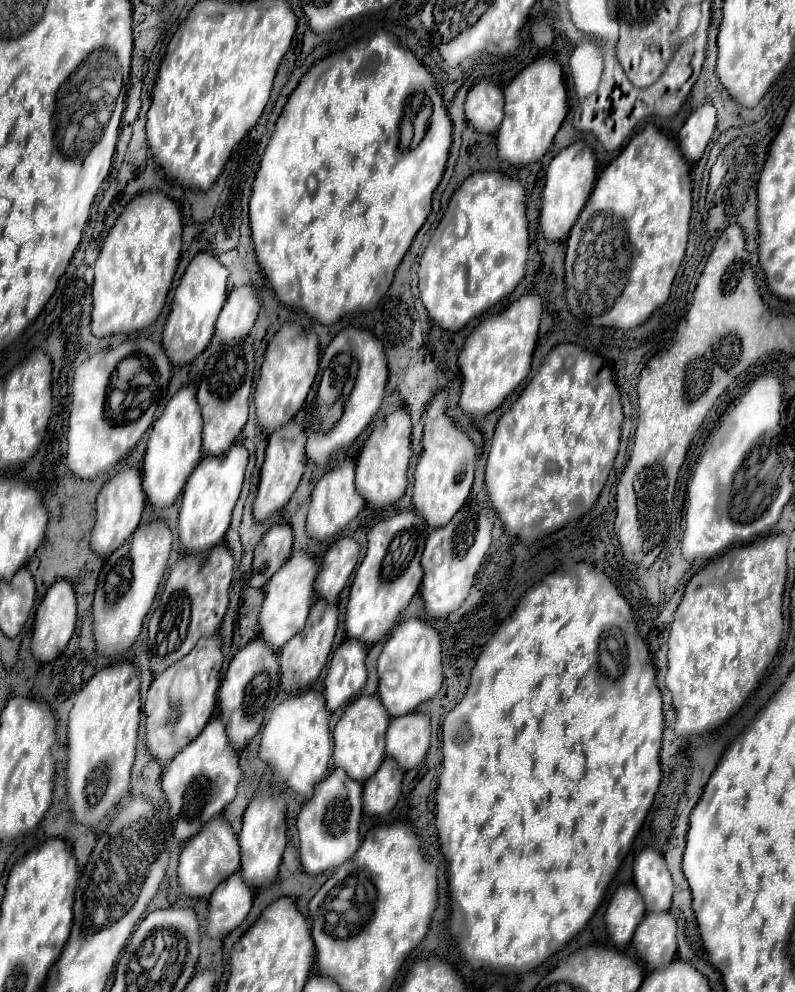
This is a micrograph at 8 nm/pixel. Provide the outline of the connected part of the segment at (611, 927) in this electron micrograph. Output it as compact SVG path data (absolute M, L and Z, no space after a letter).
M632 883L620 885L614 897L610 899L604 915L606 929L614 947L624 949L630 943L644 915L646 915L646 909L642 903L642 895L638 895L638 889Z

